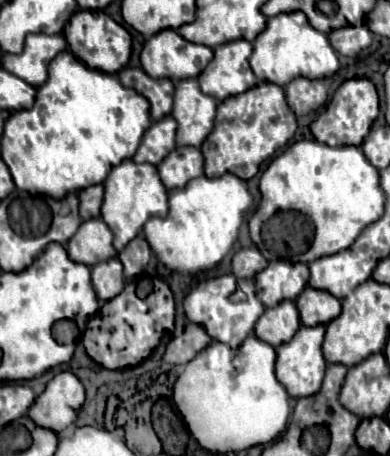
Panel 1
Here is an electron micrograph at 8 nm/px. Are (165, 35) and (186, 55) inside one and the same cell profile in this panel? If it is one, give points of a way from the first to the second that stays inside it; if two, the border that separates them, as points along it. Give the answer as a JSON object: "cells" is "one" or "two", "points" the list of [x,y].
{"cells":"one","points":[[175,57]]}

